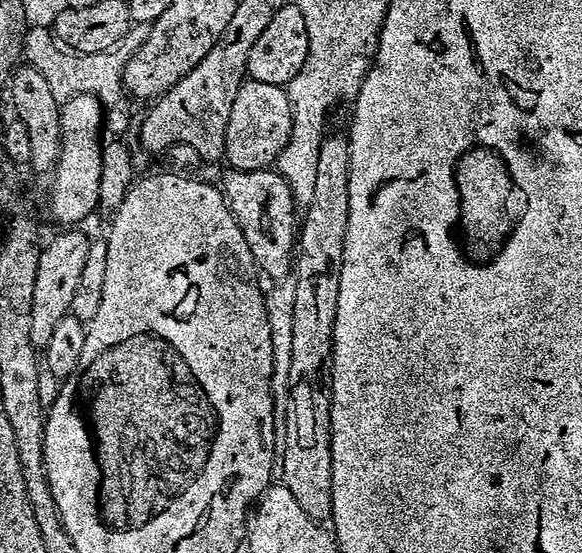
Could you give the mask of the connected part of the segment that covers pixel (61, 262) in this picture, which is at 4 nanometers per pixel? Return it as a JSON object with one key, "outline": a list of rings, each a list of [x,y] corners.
{"outline":[[[62,229],[58,236],[55,237],[54,240],[51,241],[50,244],[45,244],[42,247],[42,252],[40,253],[40,261],[36,265],[36,285],[32,288],[32,329],[30,330],[30,337],[32,339],[32,345],[35,349],[45,349],[48,345],[48,337],[52,337],[52,329],[56,327],[56,321],[60,321],[63,316],[71,314],[72,308],[70,307],[74,303],[74,294],[78,291],[78,286],[82,283],[82,274],[86,271],[86,262],[90,259],[90,243],[86,240],[86,235],[82,231],[78,231],[82,229]]]}

